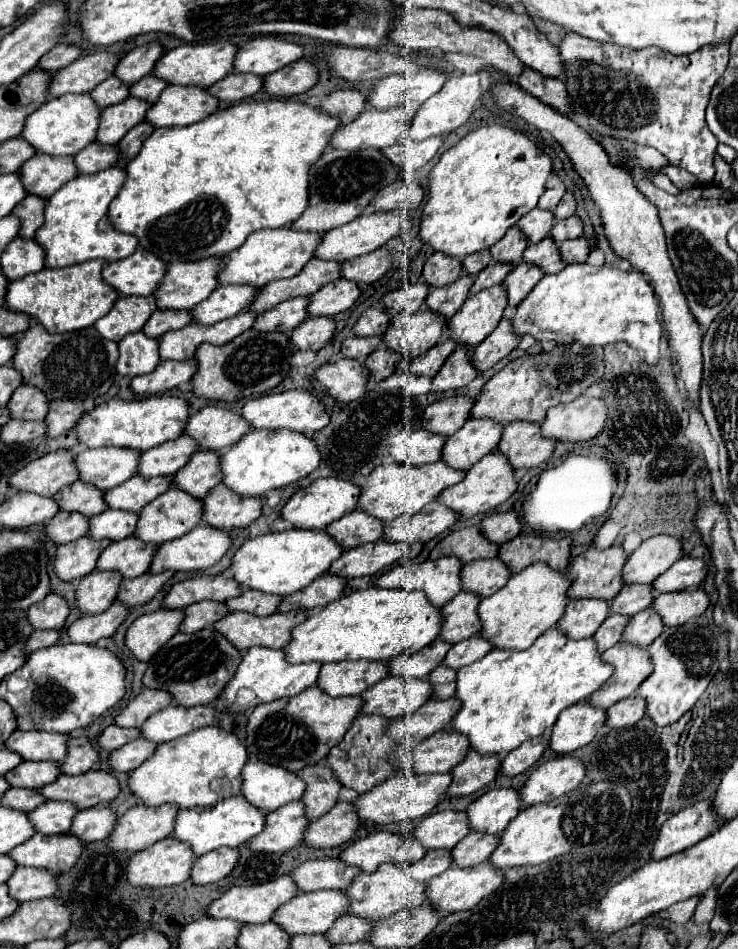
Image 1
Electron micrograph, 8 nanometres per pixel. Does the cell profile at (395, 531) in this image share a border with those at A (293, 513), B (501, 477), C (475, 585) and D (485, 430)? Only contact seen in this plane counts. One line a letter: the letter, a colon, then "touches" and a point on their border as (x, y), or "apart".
A: apart
B: touches (448, 507)
C: apart
D: apart

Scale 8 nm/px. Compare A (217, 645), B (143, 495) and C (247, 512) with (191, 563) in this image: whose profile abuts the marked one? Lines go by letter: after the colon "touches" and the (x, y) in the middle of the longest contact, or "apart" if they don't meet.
A: apart
B: apart
C: touches (214, 527)

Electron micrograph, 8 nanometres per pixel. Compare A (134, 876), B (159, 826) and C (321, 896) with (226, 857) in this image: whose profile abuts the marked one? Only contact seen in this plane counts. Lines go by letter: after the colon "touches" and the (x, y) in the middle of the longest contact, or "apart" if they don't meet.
A: touches (191, 867)
B: apart
C: apart

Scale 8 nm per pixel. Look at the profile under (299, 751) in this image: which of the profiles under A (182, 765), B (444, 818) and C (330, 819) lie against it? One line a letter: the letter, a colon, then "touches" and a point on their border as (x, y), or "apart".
A: touches (246, 749)
B: apart
C: apart

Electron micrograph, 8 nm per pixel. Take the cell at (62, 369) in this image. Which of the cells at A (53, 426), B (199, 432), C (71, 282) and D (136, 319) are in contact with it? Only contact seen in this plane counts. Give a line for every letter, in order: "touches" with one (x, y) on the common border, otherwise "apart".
A: touches (70, 399)
B: apart
C: touches (59, 333)
D: touches (103, 336)

